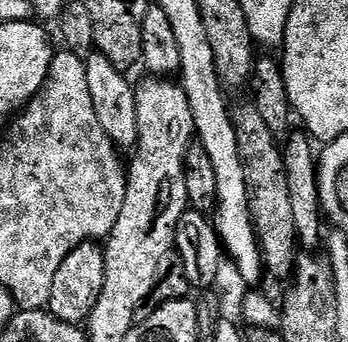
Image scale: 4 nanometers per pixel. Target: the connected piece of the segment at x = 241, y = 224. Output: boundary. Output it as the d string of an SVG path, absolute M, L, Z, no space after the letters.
M195 100L195 104L199 104L199 124L195 127L197 140L207 151L208 160L216 178L219 239L230 263L231 260L235 263L240 278L255 284L259 280L259 275L265 272L265 261L255 225L251 223L251 212L247 209L247 183L245 182L243 160L239 156L235 127L231 124L229 112L219 112L219 108L215 108L215 112L211 112L211 108L207 108L207 104L203 104L203 100Z

